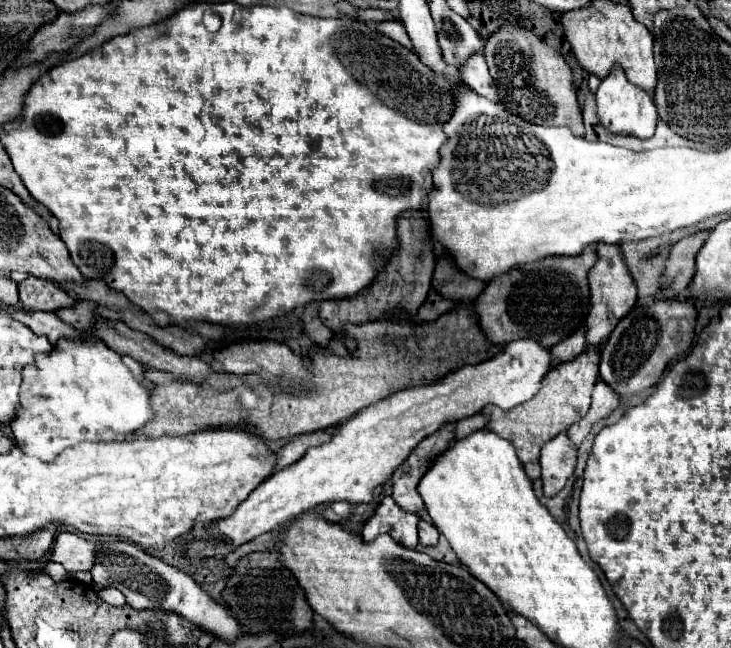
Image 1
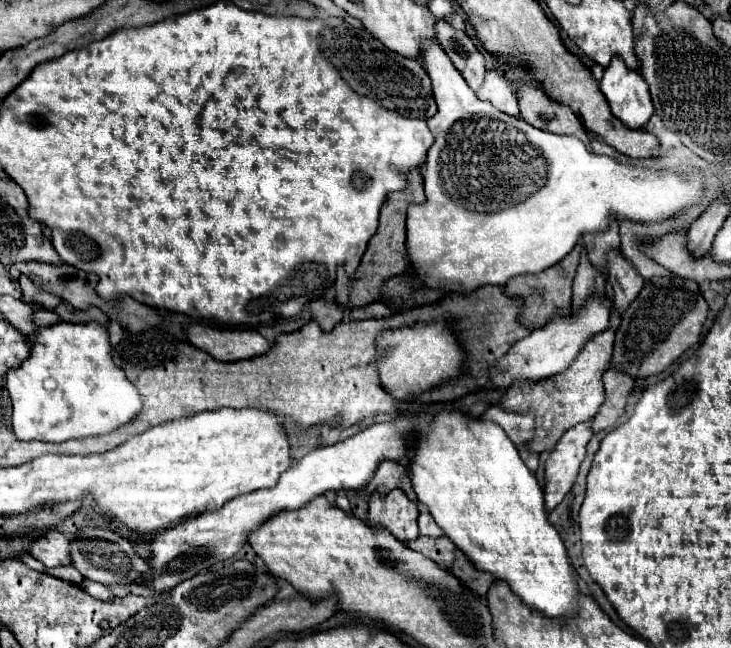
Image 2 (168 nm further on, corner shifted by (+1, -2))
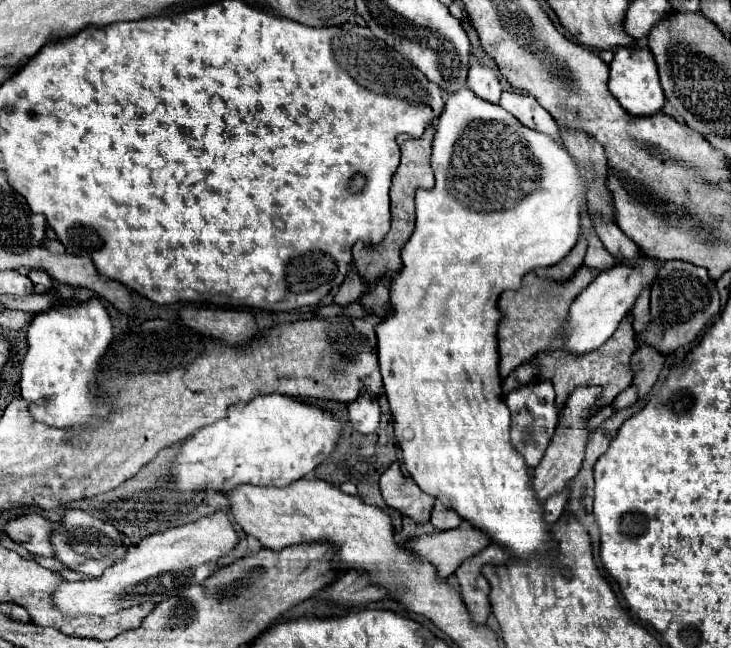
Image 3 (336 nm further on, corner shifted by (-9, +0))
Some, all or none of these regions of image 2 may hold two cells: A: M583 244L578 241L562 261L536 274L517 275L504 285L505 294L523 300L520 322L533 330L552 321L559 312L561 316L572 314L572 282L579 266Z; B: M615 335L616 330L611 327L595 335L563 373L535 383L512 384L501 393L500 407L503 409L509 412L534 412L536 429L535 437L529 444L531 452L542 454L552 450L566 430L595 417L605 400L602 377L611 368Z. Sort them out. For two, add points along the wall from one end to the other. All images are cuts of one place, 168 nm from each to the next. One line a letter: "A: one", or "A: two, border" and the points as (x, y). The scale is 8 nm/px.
A: one
B: one

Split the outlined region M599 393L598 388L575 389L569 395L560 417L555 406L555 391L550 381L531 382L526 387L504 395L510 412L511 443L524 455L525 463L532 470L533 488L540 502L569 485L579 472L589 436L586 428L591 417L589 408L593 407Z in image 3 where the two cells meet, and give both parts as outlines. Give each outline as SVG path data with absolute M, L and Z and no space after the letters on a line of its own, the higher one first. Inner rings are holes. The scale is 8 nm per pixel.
M550 381L531 382L526 387L507 393L504 399L510 412L511 443L521 455L524 455L525 463L533 470L545 456L547 446L551 443L551 438L559 424L552 383Z
M579 388L575 389L565 404L562 416L559 417L558 428L556 428L551 443L547 446L545 456L539 462L537 467L531 471L533 488L539 496L540 502L544 502L554 492L558 492L565 485L569 485L579 468L585 456L586 443L589 432L586 428L587 421L590 419L589 408L593 407L600 389L598 388Z

